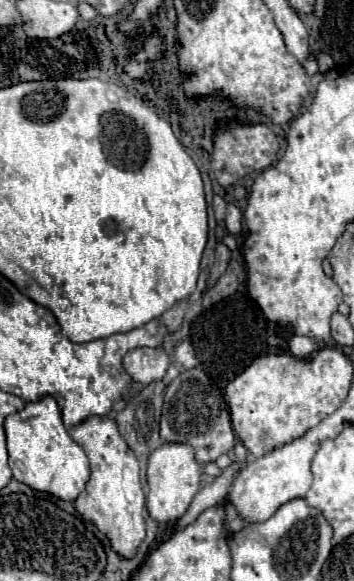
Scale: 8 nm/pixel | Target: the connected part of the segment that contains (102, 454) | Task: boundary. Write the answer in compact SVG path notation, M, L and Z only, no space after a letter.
M89 417L81 425L69 429L69 435L81 445L91 463L87 489L75 501L77 513L109 539L111 549L119 557L133 559L145 539L145 495L139 481L139 463L133 451L121 439L111 417Z

